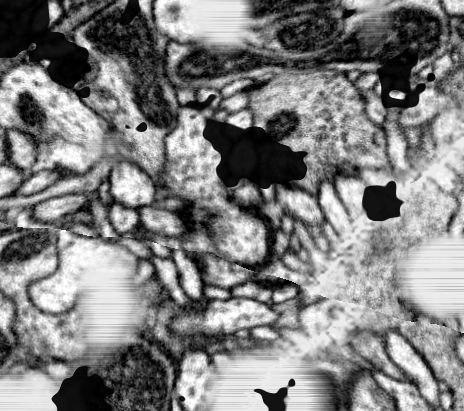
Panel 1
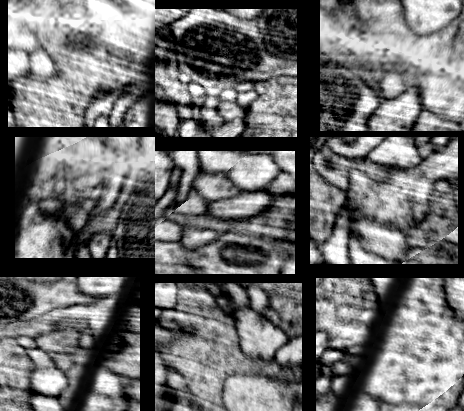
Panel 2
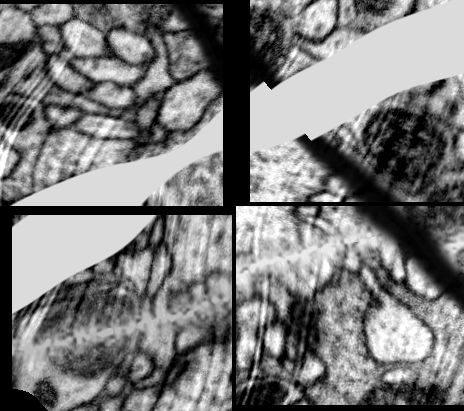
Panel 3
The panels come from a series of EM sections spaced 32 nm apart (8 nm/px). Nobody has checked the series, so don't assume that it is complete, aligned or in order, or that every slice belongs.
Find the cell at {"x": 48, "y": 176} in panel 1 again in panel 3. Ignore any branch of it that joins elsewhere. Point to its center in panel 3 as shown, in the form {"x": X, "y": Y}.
{"x": 109, "y": 95}

